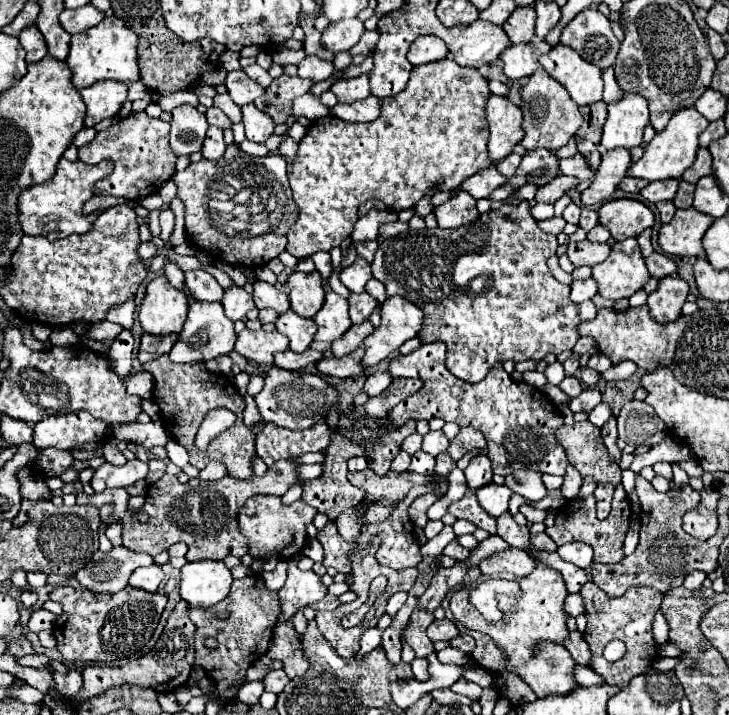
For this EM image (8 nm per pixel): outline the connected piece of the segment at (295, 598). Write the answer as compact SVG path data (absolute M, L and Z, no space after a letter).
M303 555L288 561L288 579L284 587L278 591L280 595L280 615L278 621L290 621L300 607L306 607L314 601L320 601L326 595L326 589L320 583L320 577L314 571L300 571L298 563Z

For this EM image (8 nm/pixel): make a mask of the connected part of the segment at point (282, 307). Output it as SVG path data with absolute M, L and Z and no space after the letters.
M256 281L254 283L254 303L256 303L258 309L270 307L270 309L274 309L278 313L284 313L284 311L290 309L288 295L280 287L268 285L264 281Z

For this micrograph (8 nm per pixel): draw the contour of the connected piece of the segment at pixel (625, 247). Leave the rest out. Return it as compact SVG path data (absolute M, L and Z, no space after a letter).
M636 239L614 243L608 259L592 267L592 277L598 283L598 293L612 301L628 299L642 289L650 275L636 247Z

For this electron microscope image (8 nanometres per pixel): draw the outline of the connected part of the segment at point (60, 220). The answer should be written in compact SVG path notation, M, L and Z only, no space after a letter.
M60 157L56 173L50 181L44 181L40 185L32 185L20 193L18 221L20 221L22 231L26 235L44 235L50 241L68 237L72 233L88 231L88 227L92 225L92 221L96 221L98 215L84 217L82 205L90 197L94 197L92 189L96 185L96 181L100 181L104 175L108 175L108 171L112 171L112 163L108 163L108 161L98 163L98 165L86 165L82 161L68 161L68 159Z

